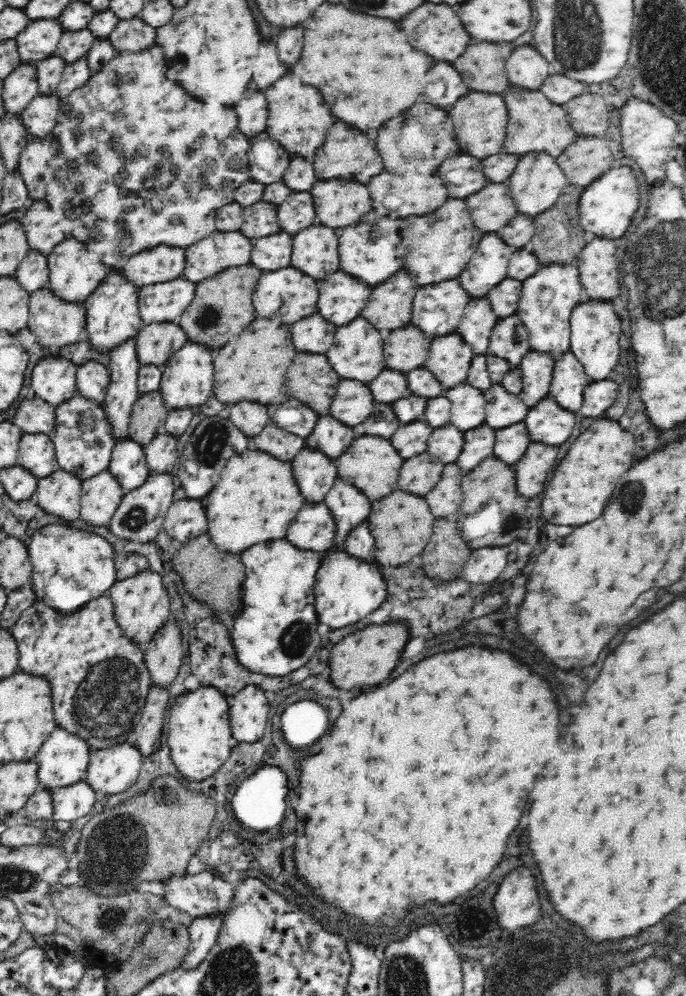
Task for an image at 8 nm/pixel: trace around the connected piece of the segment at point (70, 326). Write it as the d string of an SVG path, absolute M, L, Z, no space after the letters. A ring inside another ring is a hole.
M46 287L30 294L28 329L48 353L74 345L84 328L81 304L66 303Z

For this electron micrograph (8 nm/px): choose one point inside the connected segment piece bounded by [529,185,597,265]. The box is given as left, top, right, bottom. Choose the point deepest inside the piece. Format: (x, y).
(559, 238)

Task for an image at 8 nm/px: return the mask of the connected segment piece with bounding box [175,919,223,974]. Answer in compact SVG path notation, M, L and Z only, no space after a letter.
M193 919L189 926L188 954L175 970L186 974L198 970L218 943L222 923L222 919Z

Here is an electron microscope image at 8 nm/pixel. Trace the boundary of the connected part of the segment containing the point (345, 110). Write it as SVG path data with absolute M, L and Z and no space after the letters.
M326 2L304 26L304 52L294 66L294 74L302 84L318 88L334 118L366 132L382 128L412 104L430 103L424 102L420 94L432 92L428 88L430 68L438 60L412 48L396 22L356 14L346 6Z

